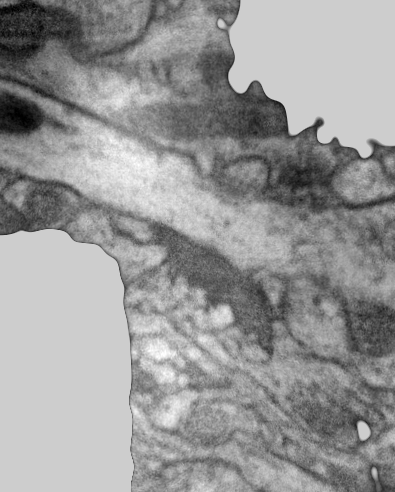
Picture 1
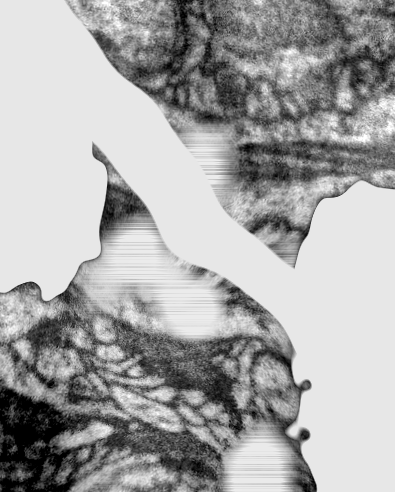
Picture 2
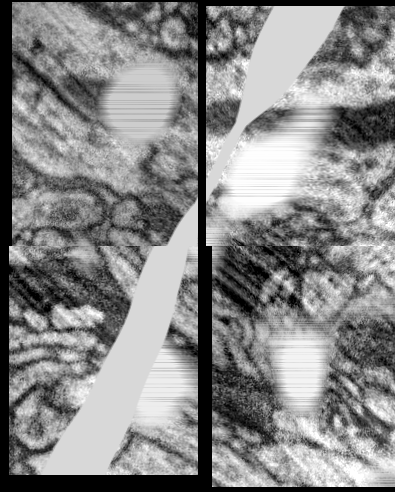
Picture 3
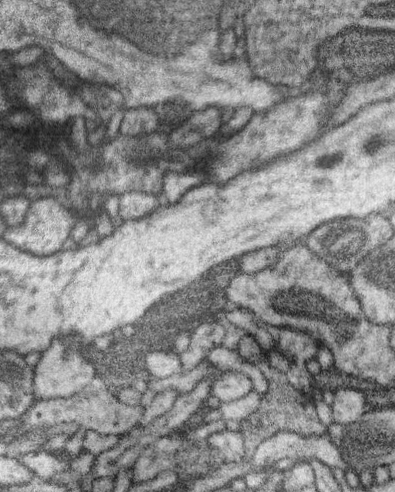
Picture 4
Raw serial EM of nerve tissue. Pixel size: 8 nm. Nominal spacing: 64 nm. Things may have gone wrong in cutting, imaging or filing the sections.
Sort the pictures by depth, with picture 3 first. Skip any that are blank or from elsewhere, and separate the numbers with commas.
3, 2, 1, 4

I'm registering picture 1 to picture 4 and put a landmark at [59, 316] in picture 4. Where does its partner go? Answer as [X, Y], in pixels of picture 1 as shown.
[325, 271]

